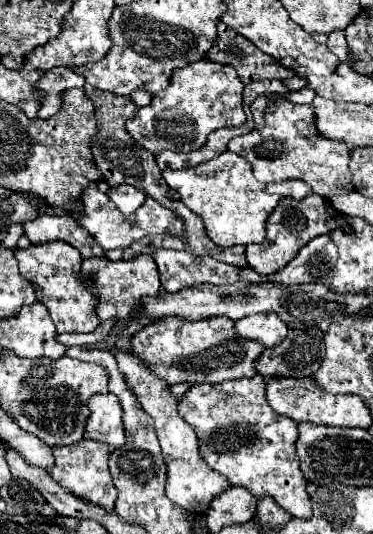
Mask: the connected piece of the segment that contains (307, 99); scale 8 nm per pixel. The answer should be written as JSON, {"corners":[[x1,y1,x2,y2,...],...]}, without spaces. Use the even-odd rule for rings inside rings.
{"corners":[[304,87,304,89,300,89,300,91,284,93,284,95,280,95,280,97,290,99,290,101,294,101,294,103,312,103,312,99,316,97,316,93,312,91,312,89,308,89,308,87]]}

